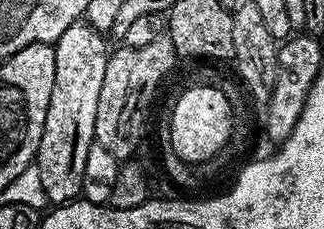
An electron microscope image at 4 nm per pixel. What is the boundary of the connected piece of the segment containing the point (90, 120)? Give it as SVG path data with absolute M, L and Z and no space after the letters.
M78 21L70 25L53 47L55 53L55 85L51 85L51 101L47 105L47 121L43 121L43 137L35 165L39 169L39 181L43 181L43 193L50 204L60 205L76 200L83 189L83 175L87 166L87 151L95 142L95 109L99 109L99 89L103 89L103 73L107 73L110 52L105 51L106 36Z

